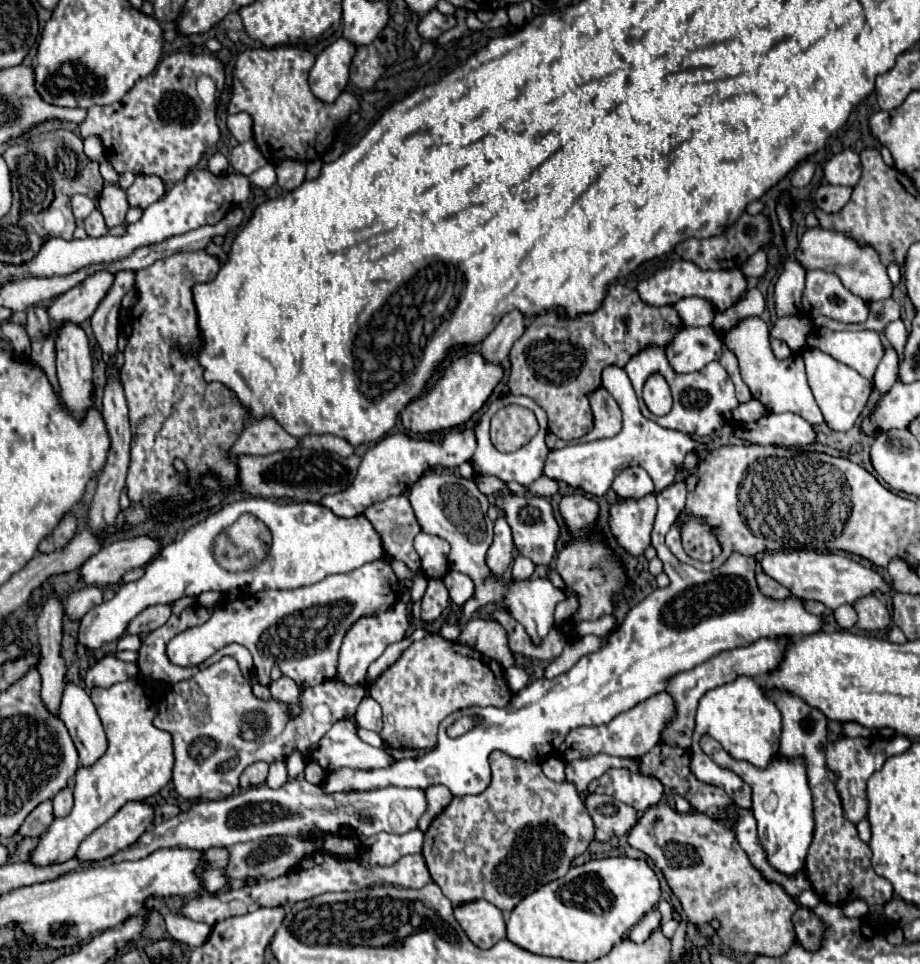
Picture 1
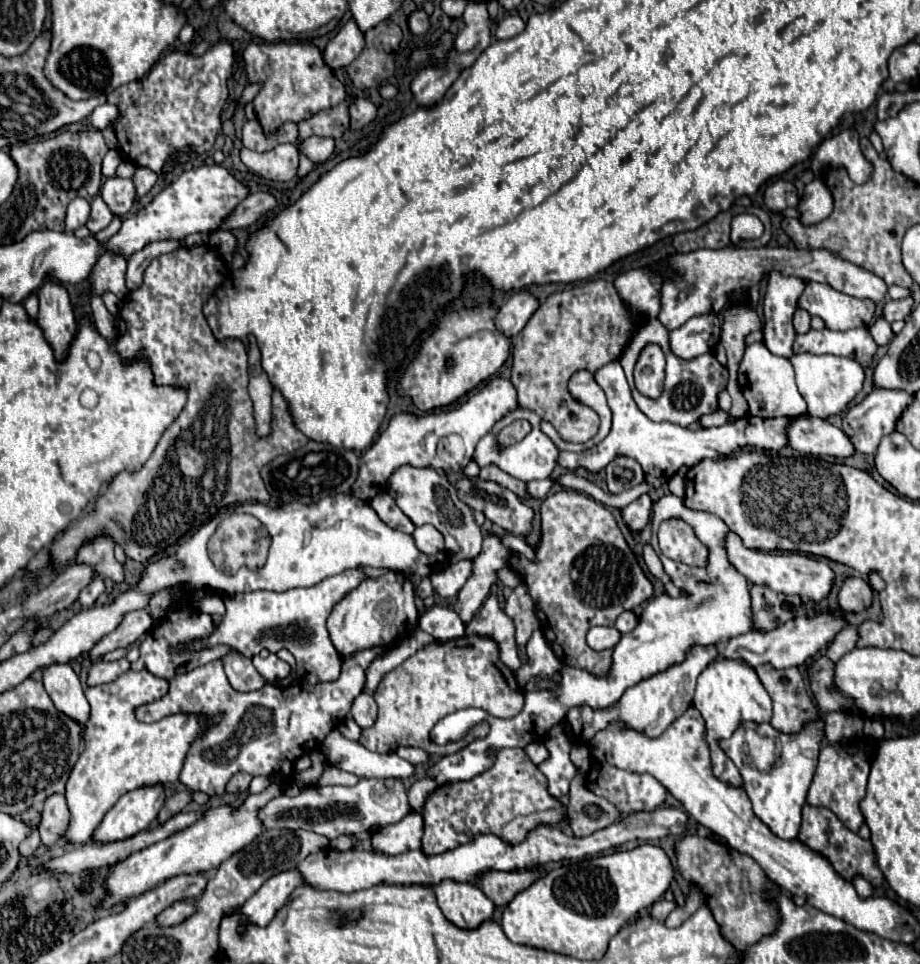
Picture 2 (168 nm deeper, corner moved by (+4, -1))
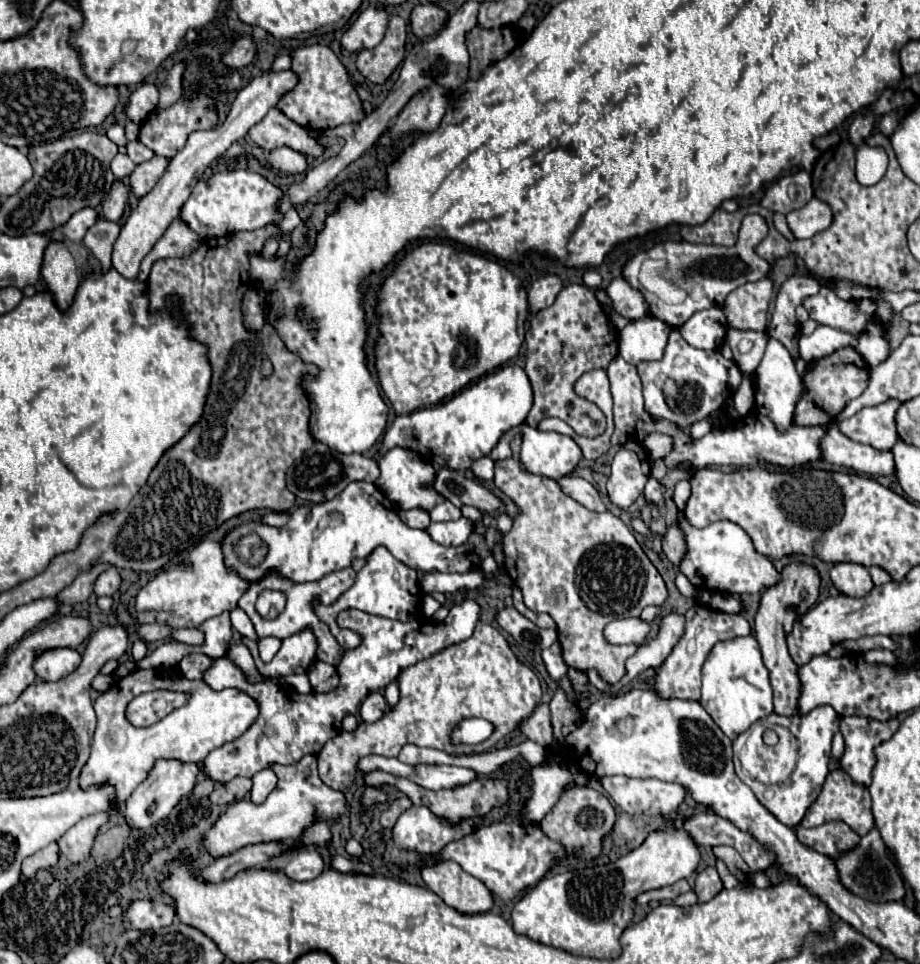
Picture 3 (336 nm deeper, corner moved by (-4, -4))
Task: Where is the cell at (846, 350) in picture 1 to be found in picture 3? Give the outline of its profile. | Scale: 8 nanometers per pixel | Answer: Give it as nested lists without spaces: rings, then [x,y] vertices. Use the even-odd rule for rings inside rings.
[[[818,326],[810,336],[800,336],[798,352],[802,360],[812,362],[836,352],[838,348],[856,346],[856,344],[858,344],[858,336],[852,336],[848,332],[830,326]]]

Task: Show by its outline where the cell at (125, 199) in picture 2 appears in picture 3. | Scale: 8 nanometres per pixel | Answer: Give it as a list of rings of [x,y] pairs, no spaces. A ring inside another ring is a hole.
[[[154,156],[152,160],[138,164],[136,170],[130,174],[130,190],[138,198],[146,196],[156,186],[156,182],[162,178],[168,164],[170,164],[170,158],[164,158],[164,156]]]

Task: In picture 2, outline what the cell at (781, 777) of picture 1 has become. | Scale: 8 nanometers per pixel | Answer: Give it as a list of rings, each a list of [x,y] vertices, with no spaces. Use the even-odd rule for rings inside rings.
[[[816,721],[808,727],[804,727],[804,731],[800,731],[798,735],[784,735],[784,733],[774,731],[774,727],[766,723],[764,729],[760,729],[760,733],[764,737],[774,737],[774,741],[778,741],[778,761],[766,773],[762,773],[760,769],[754,769],[746,761],[744,725],[730,739],[720,739],[718,741],[720,749],[738,767],[738,771],[744,779],[744,791],[748,793],[748,797],[754,805],[756,817],[780,839],[786,839],[786,841],[798,839],[798,829],[800,829],[800,823],[802,823],[802,807],[806,803],[806,793],[808,793],[812,775],[814,775],[814,769],[816,769],[816,761],[818,761],[820,739],[824,735],[822,729],[824,729],[824,721]]]

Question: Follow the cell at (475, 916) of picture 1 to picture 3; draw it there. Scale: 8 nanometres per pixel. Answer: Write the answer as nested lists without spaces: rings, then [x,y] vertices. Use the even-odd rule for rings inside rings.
[[[442,860],[432,866],[424,866],[422,880],[448,906],[456,908],[462,914],[488,912],[494,904],[490,890],[452,860]]]

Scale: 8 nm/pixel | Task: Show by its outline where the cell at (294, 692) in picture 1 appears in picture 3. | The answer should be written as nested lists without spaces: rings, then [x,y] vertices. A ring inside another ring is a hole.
[[[310,628],[282,640],[280,650],[276,652],[276,656],[270,662],[260,660],[258,646],[254,640],[242,638],[240,642],[244,646],[248,646],[258,672],[266,678],[278,678],[278,676],[290,676],[296,672],[306,672],[314,664],[316,648],[318,648],[318,640],[316,640],[314,632],[310,632]]]

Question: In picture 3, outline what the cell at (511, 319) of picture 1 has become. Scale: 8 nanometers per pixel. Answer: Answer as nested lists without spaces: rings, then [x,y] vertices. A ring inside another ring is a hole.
[[[548,274],[538,278],[528,290],[528,308],[538,312],[550,306],[556,300],[556,294],[562,290],[562,280],[556,274]]]

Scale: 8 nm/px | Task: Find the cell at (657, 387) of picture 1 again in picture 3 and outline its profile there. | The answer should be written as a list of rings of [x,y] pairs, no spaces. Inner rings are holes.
[[[654,316],[632,320],[618,334],[618,352],[624,360],[660,360],[670,332],[672,328]]]

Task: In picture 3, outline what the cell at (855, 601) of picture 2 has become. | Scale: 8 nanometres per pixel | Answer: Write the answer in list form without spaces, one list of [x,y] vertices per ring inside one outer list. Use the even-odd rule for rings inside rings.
[[[842,562],[842,564],[834,564],[830,570],[832,582],[834,586],[852,598],[860,598],[866,596],[874,584],[872,578],[868,574],[868,568],[862,564],[850,564],[850,562]]]

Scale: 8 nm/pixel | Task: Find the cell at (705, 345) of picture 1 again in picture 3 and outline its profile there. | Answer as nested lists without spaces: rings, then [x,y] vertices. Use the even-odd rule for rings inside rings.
[[[708,308],[696,312],[682,328],[682,338],[692,344],[694,348],[704,350],[718,350],[724,344],[726,338],[726,316],[720,312],[720,308]]]

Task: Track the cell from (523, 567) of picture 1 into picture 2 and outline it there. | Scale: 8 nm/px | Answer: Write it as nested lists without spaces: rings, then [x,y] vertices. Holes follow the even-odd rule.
[[[490,595],[486,599],[486,603],[480,607],[480,611],[466,625],[466,635],[490,637],[498,645],[500,661],[504,665],[508,665],[512,671],[516,671],[520,667],[520,657],[518,657],[516,643],[514,643],[514,623],[498,607],[498,597]]]

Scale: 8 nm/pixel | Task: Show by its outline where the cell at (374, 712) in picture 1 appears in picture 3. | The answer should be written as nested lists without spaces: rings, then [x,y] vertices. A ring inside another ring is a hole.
[[[372,692],[370,696],[366,696],[366,700],[360,706],[360,716],[368,724],[380,720],[384,716],[384,712],[386,712],[386,700],[380,692]]]

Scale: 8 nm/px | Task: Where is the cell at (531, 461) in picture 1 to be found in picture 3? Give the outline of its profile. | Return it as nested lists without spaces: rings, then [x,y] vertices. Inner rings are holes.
[[[520,424],[512,430],[508,430],[502,440],[496,444],[496,448],[492,450],[490,458],[492,460],[506,460],[512,456],[512,450],[510,450],[510,440],[520,434],[522,436],[522,450],[520,450],[520,460],[524,464],[524,468],[532,474],[542,474],[542,476],[548,476],[548,478],[562,478],[570,472],[574,472],[574,468],[578,466],[578,462],[582,460],[582,450],[578,448],[578,444],[570,438],[570,436],[562,436],[558,432],[540,432],[536,428],[530,428],[528,424]]]

